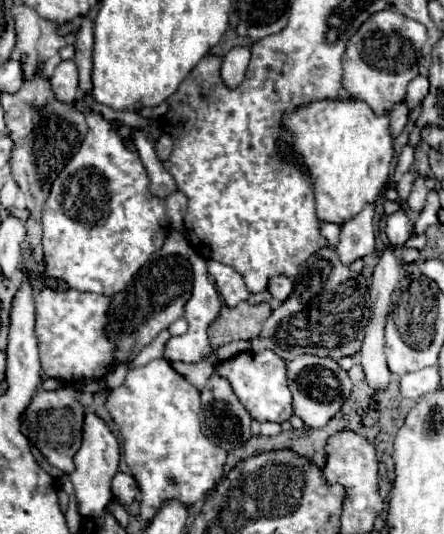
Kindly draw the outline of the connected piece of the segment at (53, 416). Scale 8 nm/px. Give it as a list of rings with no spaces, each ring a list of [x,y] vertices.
[[[66,387],[60,391],[38,391],[32,397],[32,403],[22,419],[22,433],[42,451],[50,465],[58,467],[64,473],[72,473],[76,469],[74,455],[82,445],[82,423],[86,409],[74,399],[74,395],[74,387]]]

